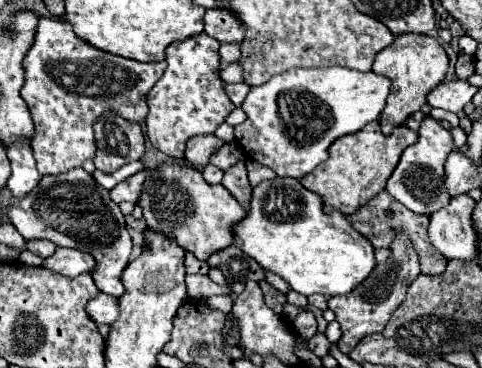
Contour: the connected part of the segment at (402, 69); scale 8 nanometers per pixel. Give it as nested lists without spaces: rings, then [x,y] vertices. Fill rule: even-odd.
[[[406,34],[406,36],[398,36],[394,46],[378,52],[372,70],[390,80],[390,94],[378,118],[382,132],[388,136],[396,126],[402,126],[412,112],[420,110],[422,104],[426,104],[426,94],[444,80],[448,70],[448,56],[436,38]]]

